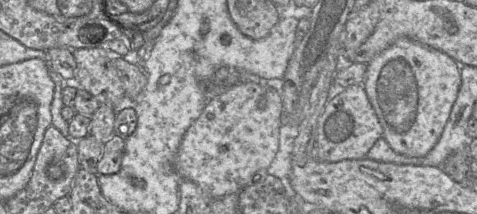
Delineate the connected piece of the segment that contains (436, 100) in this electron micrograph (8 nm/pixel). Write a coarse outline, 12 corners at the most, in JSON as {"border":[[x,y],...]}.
{"border":[[402,38],[363,83],[397,153],[439,140],[461,85],[446,53]]}

